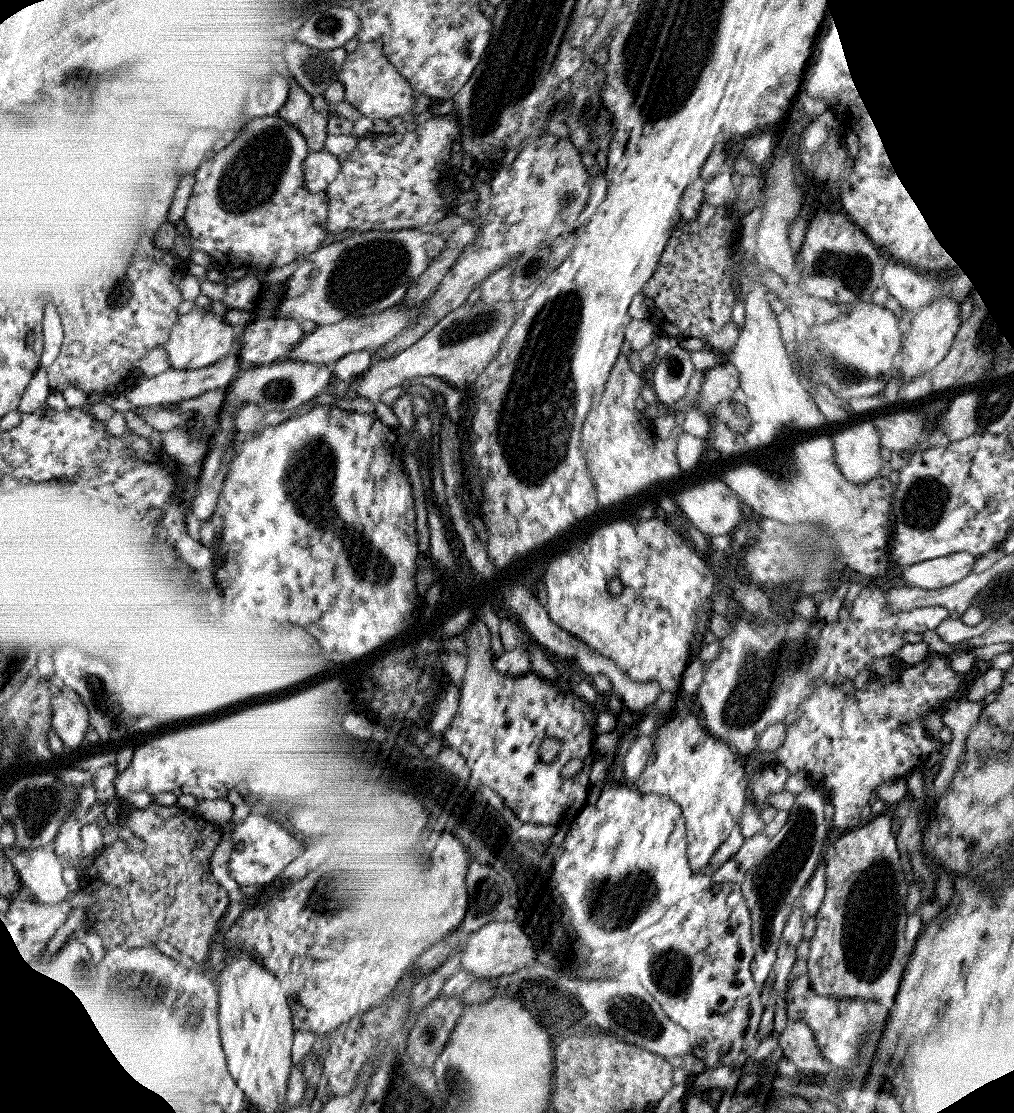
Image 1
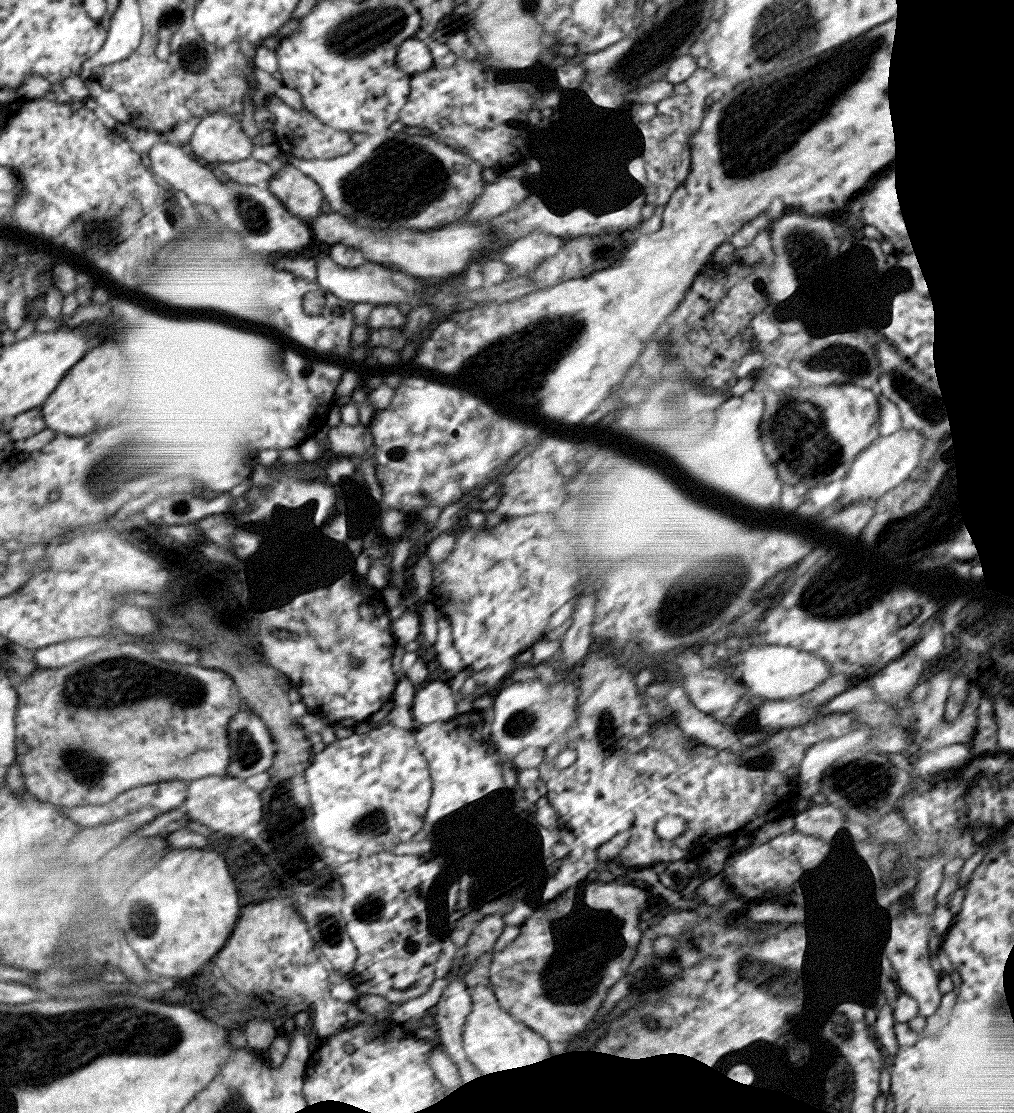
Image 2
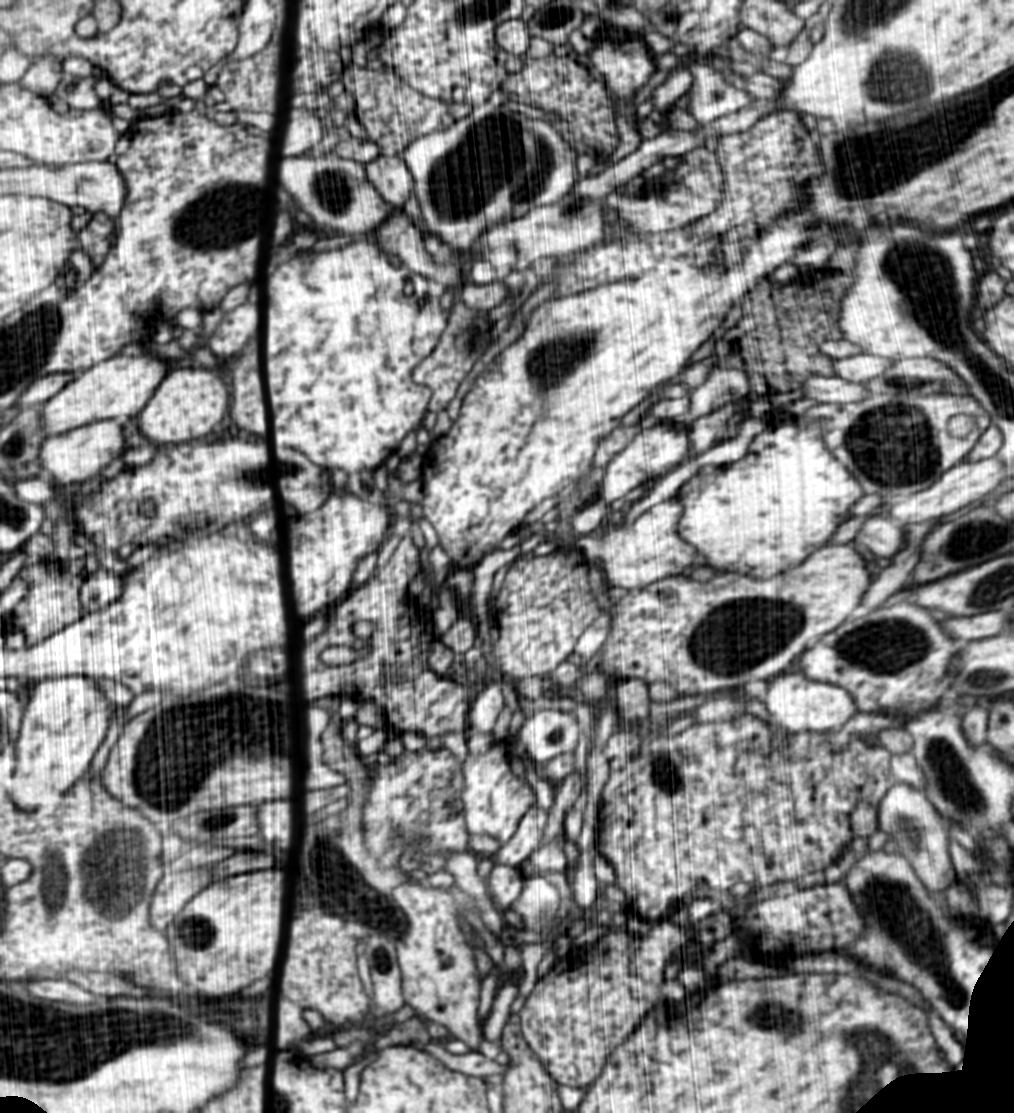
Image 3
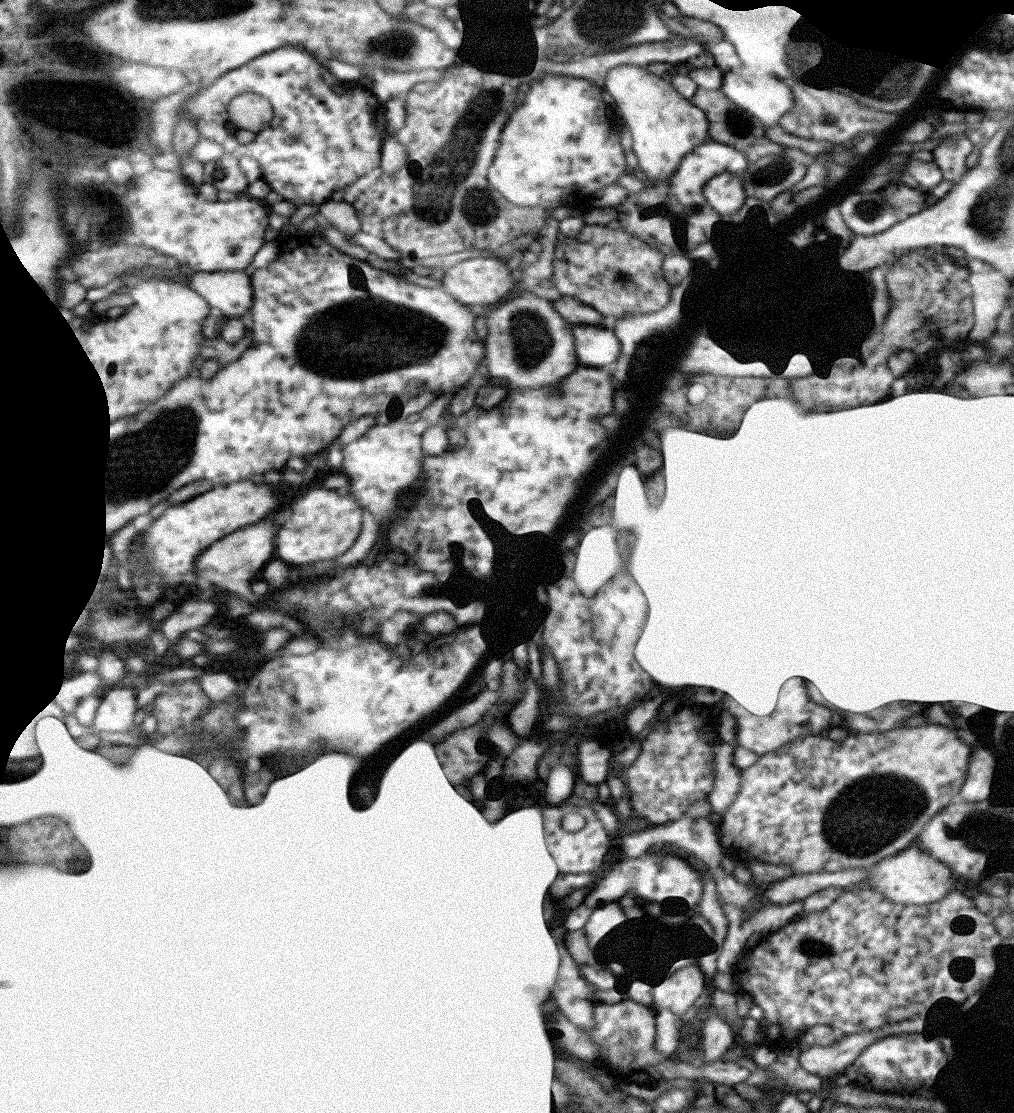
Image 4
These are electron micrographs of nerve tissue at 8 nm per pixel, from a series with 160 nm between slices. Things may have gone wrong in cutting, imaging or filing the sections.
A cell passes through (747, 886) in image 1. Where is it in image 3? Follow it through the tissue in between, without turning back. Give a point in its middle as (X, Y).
(539, 905)

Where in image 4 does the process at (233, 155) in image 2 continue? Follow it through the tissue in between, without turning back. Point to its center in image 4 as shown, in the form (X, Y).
(475, 282)

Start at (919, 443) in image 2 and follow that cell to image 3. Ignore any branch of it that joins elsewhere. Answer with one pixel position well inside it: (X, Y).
(967, 482)

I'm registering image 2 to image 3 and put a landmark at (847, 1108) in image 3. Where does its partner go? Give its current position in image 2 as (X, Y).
(799, 1054)

